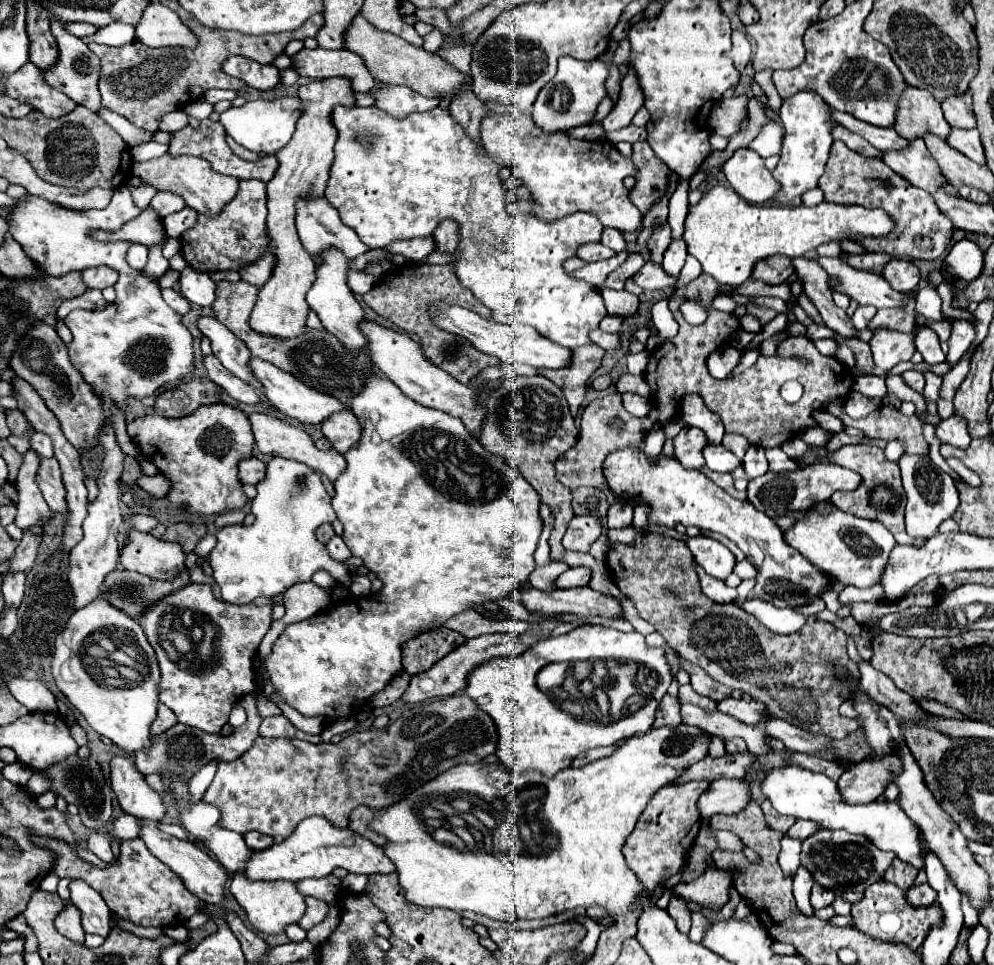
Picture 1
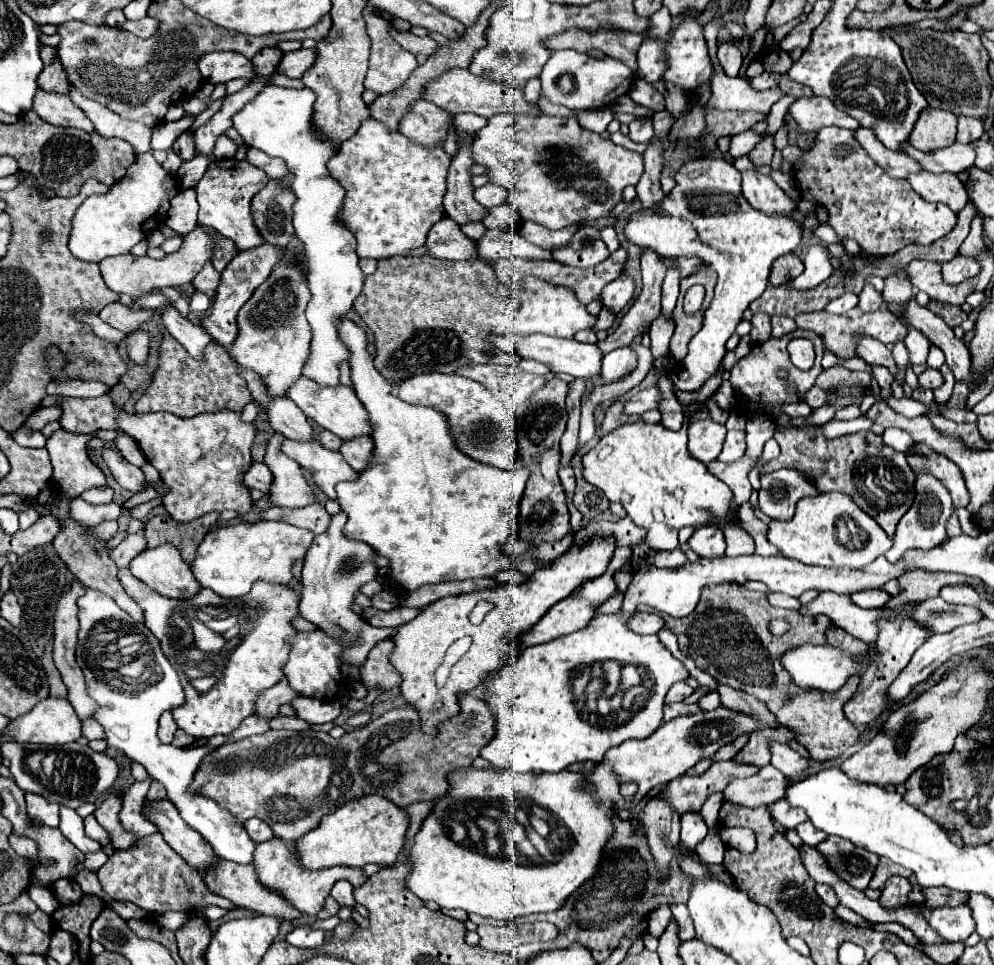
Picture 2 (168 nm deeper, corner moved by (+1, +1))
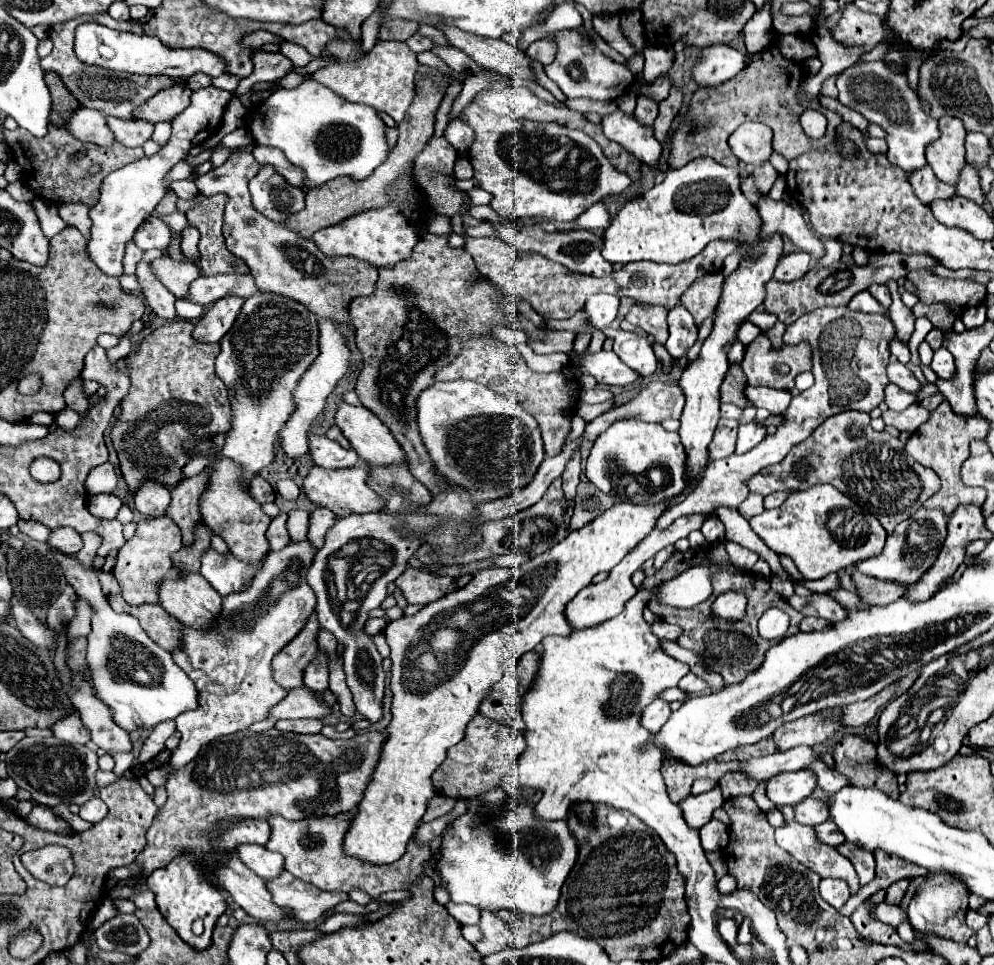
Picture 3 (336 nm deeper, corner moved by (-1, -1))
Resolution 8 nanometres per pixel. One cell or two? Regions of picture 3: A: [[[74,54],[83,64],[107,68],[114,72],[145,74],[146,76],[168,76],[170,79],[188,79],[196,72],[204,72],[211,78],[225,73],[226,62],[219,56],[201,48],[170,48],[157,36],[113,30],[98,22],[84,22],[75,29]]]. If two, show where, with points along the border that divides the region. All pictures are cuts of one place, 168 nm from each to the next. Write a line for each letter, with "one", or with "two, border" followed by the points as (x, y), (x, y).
A: one

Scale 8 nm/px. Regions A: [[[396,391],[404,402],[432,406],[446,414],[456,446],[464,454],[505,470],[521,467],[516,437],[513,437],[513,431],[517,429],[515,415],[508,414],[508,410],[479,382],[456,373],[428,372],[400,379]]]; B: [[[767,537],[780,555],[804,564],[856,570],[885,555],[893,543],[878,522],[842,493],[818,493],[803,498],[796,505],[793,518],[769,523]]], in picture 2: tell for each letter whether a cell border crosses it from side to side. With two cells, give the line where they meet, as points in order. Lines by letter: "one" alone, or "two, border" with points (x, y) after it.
A: one
B: one

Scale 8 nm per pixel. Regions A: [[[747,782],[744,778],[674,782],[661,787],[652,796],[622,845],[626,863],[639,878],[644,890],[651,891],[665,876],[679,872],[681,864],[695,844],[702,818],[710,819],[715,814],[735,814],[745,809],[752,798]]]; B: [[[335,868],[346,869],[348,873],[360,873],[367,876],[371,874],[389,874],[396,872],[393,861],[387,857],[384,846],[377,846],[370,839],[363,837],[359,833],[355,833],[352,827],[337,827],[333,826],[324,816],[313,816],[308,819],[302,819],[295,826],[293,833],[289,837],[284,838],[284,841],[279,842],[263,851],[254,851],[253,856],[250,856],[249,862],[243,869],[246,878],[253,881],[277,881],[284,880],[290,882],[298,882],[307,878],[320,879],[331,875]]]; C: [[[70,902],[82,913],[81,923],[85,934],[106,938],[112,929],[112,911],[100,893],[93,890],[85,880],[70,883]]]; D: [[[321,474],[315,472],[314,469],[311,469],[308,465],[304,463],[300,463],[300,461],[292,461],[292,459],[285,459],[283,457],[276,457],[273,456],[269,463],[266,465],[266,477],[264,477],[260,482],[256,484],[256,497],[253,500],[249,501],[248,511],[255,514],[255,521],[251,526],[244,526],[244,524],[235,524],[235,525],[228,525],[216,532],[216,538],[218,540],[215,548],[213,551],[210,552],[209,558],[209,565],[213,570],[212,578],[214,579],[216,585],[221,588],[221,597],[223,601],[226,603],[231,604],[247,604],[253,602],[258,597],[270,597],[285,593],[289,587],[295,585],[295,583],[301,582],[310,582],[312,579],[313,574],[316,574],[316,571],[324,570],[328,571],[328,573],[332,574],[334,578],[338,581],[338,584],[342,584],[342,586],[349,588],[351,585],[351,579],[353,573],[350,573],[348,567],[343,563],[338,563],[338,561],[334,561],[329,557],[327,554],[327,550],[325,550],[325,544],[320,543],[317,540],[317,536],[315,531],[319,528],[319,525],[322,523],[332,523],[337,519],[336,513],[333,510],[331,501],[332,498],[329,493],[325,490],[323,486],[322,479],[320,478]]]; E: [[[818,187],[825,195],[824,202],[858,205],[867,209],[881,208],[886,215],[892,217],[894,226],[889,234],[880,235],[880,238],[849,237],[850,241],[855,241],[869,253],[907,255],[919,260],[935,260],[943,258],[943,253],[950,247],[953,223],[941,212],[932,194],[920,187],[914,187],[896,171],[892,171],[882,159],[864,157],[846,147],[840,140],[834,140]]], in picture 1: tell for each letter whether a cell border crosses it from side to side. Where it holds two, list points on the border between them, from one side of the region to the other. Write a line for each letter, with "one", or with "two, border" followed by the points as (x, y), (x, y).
A: two, border (712, 781), (697, 799), (697, 809), (702, 817)
B: one
C: one
D: one
E: one

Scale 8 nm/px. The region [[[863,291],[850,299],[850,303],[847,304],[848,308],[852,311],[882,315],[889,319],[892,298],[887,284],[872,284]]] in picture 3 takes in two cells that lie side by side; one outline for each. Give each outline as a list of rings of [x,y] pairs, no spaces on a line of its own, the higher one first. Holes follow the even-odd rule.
[[[872,284],[868,288],[868,292],[870,292],[880,304],[885,305],[886,308],[891,306],[892,298],[887,284]]]
[[[868,289],[863,291],[864,292],[858,292],[858,296],[854,296],[850,299],[850,303],[847,304],[848,308],[852,311],[882,315],[885,316],[886,319],[889,319],[889,308],[880,304],[880,302],[868,292]]]

